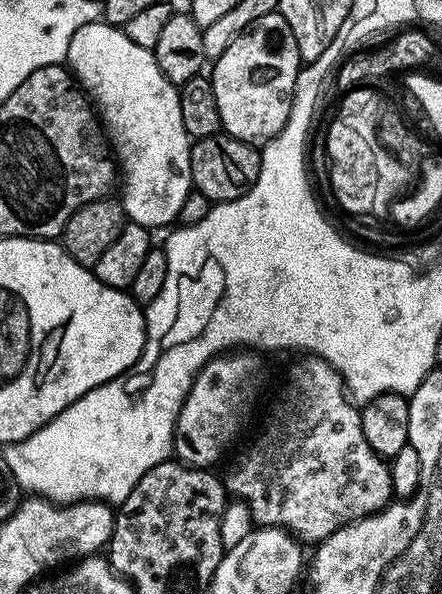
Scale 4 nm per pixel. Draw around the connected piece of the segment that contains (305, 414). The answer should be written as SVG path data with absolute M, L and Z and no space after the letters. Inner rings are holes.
M308 354L303 359L289 370L288 385L280 392L284 400L269 410L264 433L233 462L223 481L225 489L245 504L257 525L283 528L301 542L319 542L340 528L388 507L393 499L392 483L385 457L370 450L370 442L362 434L360 408L350 399L340 374L322 358Z

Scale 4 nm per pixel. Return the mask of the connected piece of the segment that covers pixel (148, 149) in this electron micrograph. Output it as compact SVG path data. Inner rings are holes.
M97 22L82 26L82 30L78 30L74 38L70 38L66 64L76 83L94 105L111 151L118 161L118 172L122 180L124 176L122 203L125 217L131 223L140 224L149 230L167 229L175 225L182 210L182 202L186 202L188 193L193 191L190 170L192 144L182 126L177 85L171 84L162 74L153 49L134 46L134 42L130 42L130 38L126 38L124 31L117 25Z

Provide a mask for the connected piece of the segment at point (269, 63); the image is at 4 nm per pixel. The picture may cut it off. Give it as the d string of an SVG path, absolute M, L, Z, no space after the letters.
M279 15L263 16L259 25L244 32L211 65L210 79L214 86L214 98L218 98L220 127L227 135L253 146L263 146L274 139L290 118L294 90L302 61L294 38L281 35L280 45L272 48L264 32L276 32L282 28Z

